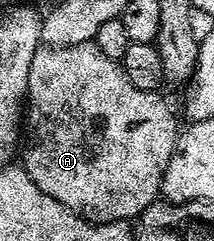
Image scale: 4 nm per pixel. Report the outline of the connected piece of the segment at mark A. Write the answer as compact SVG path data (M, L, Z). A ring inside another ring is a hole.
M94 41L68 47L40 46L29 65L29 81L25 100L25 142L21 147L23 170L40 189L49 193L49 197L53 197L53 201L61 201L65 209L69 209L74 215L79 215L83 219L88 219L90 223L122 223L138 219L139 214L147 206L160 198L163 174L169 165L169 157L173 157L175 152L177 126L175 127L175 119L171 116L171 111L161 96L159 91L137 89L137 85L133 85L133 81L125 77L122 66L116 60L105 57L105 53L101 53L101 49Z

